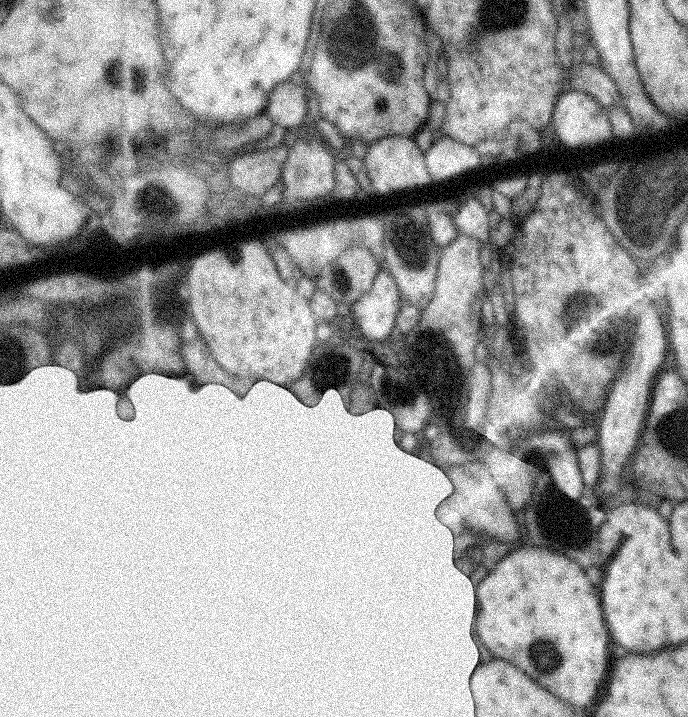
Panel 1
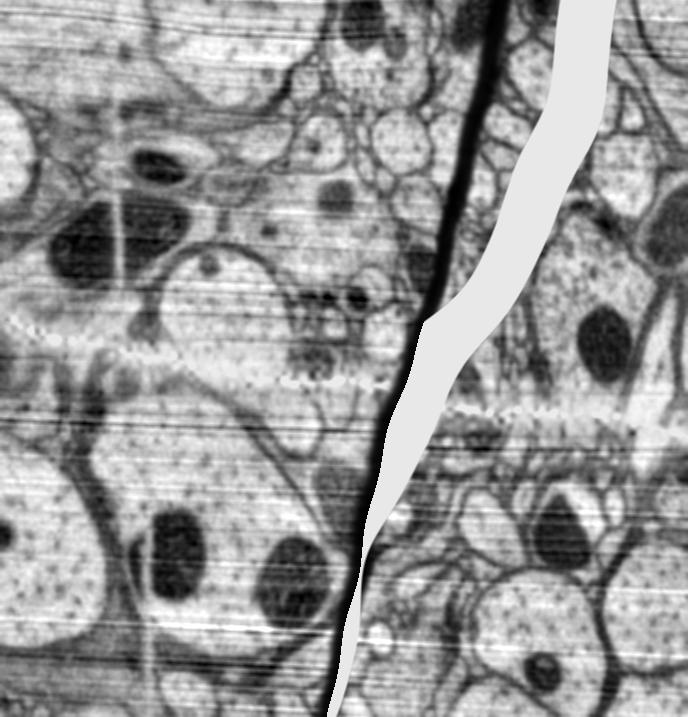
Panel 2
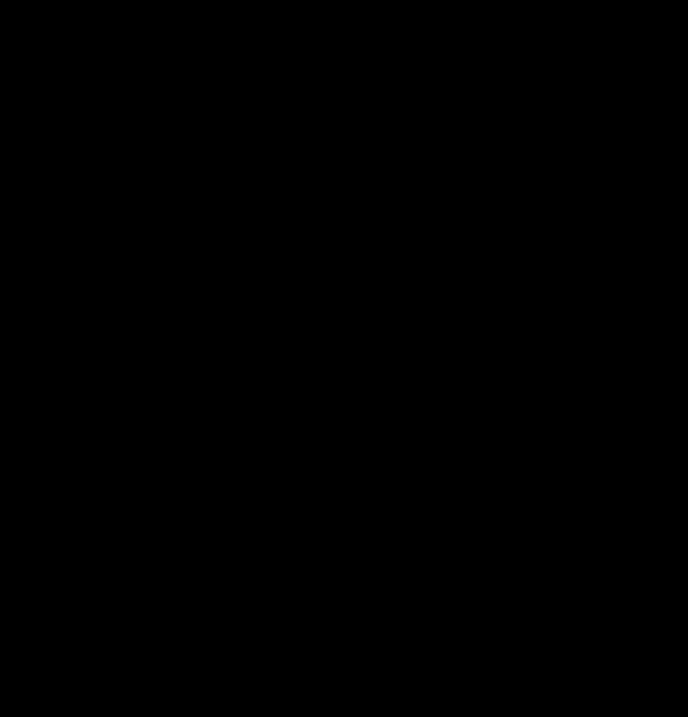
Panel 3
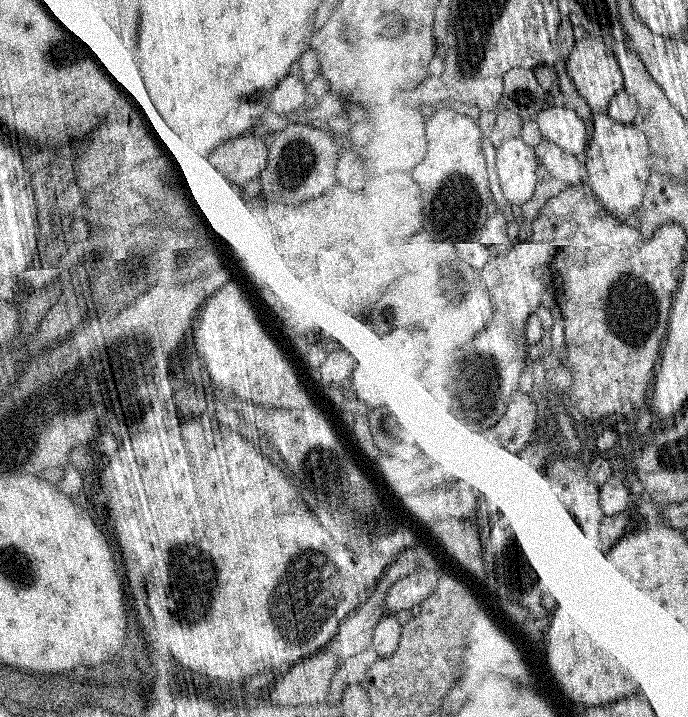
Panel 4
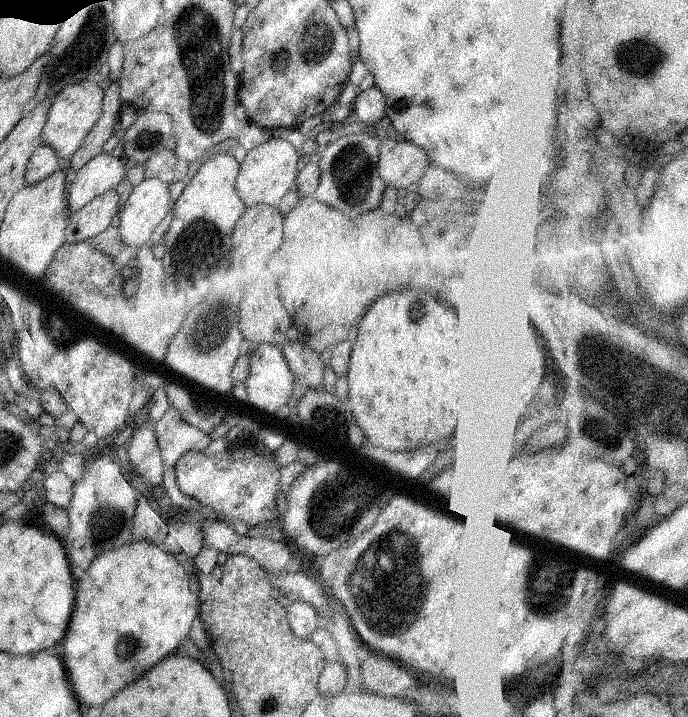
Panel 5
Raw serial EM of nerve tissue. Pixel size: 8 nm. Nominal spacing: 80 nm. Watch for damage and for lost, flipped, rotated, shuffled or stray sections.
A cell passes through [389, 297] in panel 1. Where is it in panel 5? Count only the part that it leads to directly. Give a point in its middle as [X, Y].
[268, 385]

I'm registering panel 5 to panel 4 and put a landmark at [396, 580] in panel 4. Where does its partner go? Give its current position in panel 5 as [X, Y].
[297, 569]

